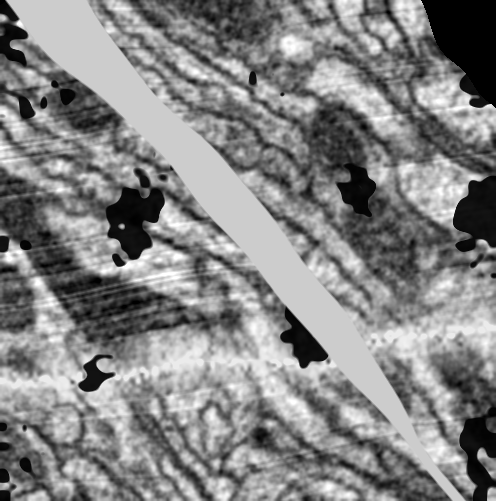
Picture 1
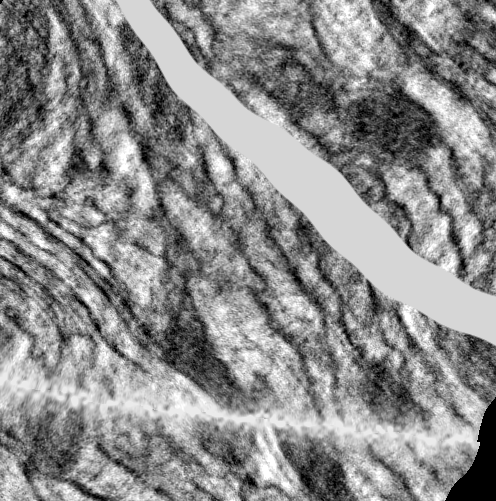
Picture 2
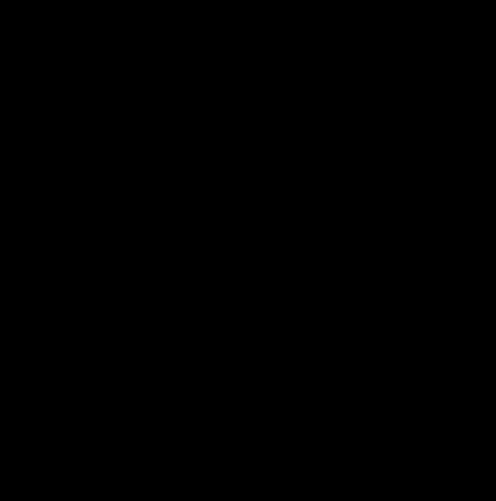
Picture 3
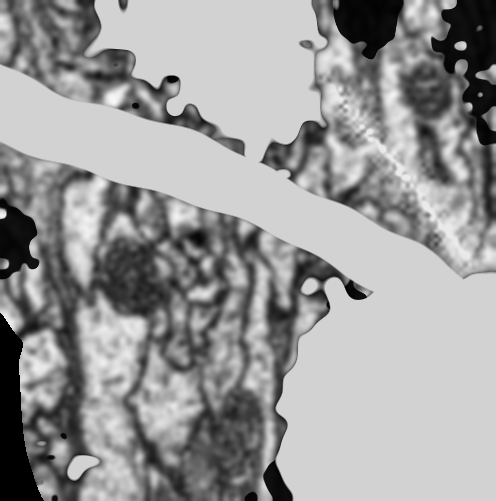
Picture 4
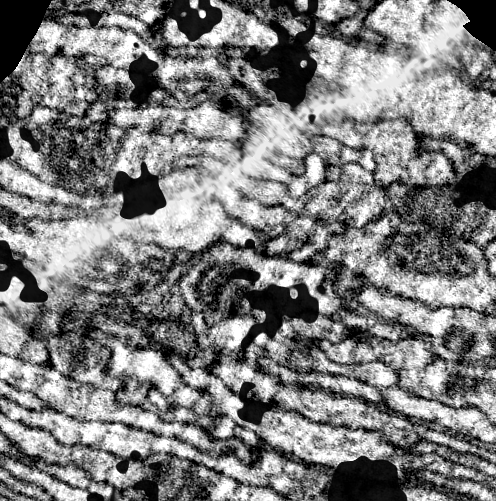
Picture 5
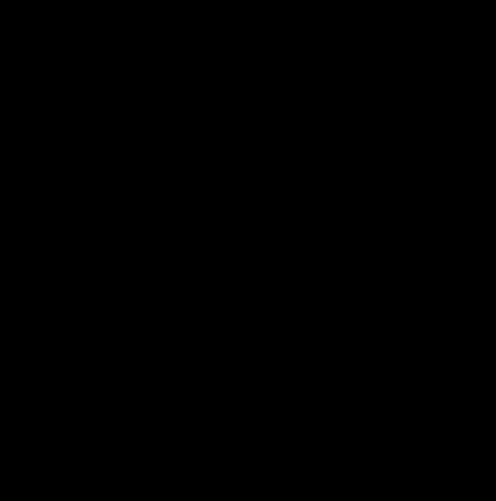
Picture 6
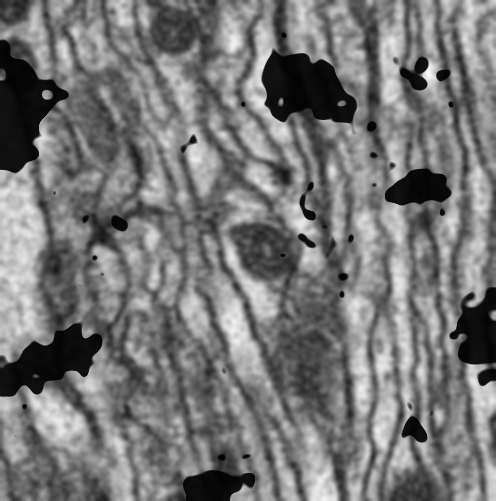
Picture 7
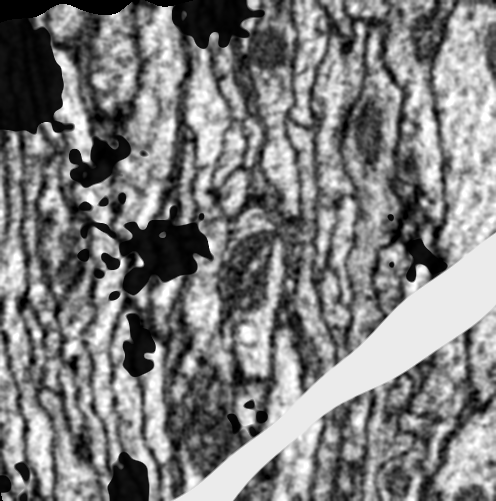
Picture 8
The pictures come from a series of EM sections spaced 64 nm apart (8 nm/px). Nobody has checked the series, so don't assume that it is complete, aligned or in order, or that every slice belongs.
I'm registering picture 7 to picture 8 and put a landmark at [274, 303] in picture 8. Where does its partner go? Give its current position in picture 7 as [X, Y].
[236, 278]

